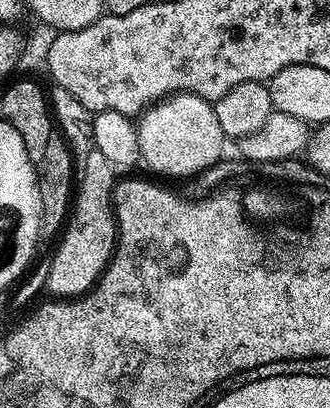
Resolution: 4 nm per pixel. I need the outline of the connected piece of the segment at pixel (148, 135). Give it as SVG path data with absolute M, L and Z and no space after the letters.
M187 91L167 95L147 107L136 126L144 167L146 163L148 170L177 181L185 181L217 163L223 158L225 151L222 150L228 146L226 135L220 129L220 121L216 121L213 102Z

